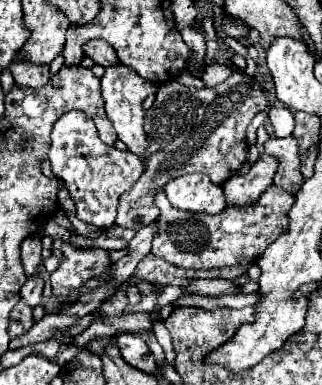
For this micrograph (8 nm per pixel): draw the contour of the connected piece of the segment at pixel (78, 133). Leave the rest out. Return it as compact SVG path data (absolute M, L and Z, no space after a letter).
M68 111L53 126L48 159L52 171L66 183L72 201L76 203L76 217L94 227L110 227L116 219L120 193L128 191L140 177L144 165L130 151L118 151L100 141L94 121L80 113Z

